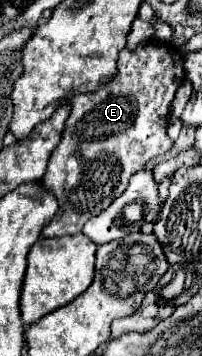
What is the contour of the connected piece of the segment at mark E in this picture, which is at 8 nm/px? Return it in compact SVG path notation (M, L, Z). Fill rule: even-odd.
M143 41L137 45L135 51L123 49L119 53L119 75L111 83L99 87L99 91L75 95L75 99L71 99L71 113L65 121L65 131L61 135L59 145L51 153L47 173L41 179L43 189L55 195L55 199L59 201L59 211L49 223L55 225L55 237L81 233L83 225L93 215L107 209L109 203L125 191L131 175L145 169L147 161L157 155L163 155L173 147L173 141L167 135L167 123L171 115L171 101L183 79L183 57L173 45Z

